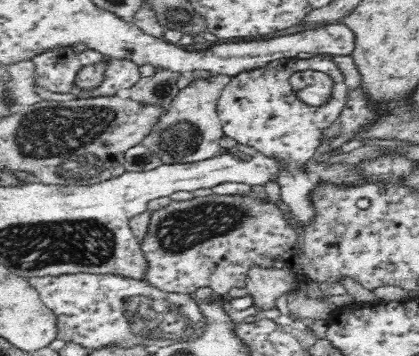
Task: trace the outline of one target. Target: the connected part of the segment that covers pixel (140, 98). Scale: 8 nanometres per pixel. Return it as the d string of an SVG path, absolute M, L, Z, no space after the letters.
M157 66L157 72L153 76L140 78L129 90L129 96L137 102L156 103L157 106L168 108L174 96L182 90L177 86L177 78L182 74Z

